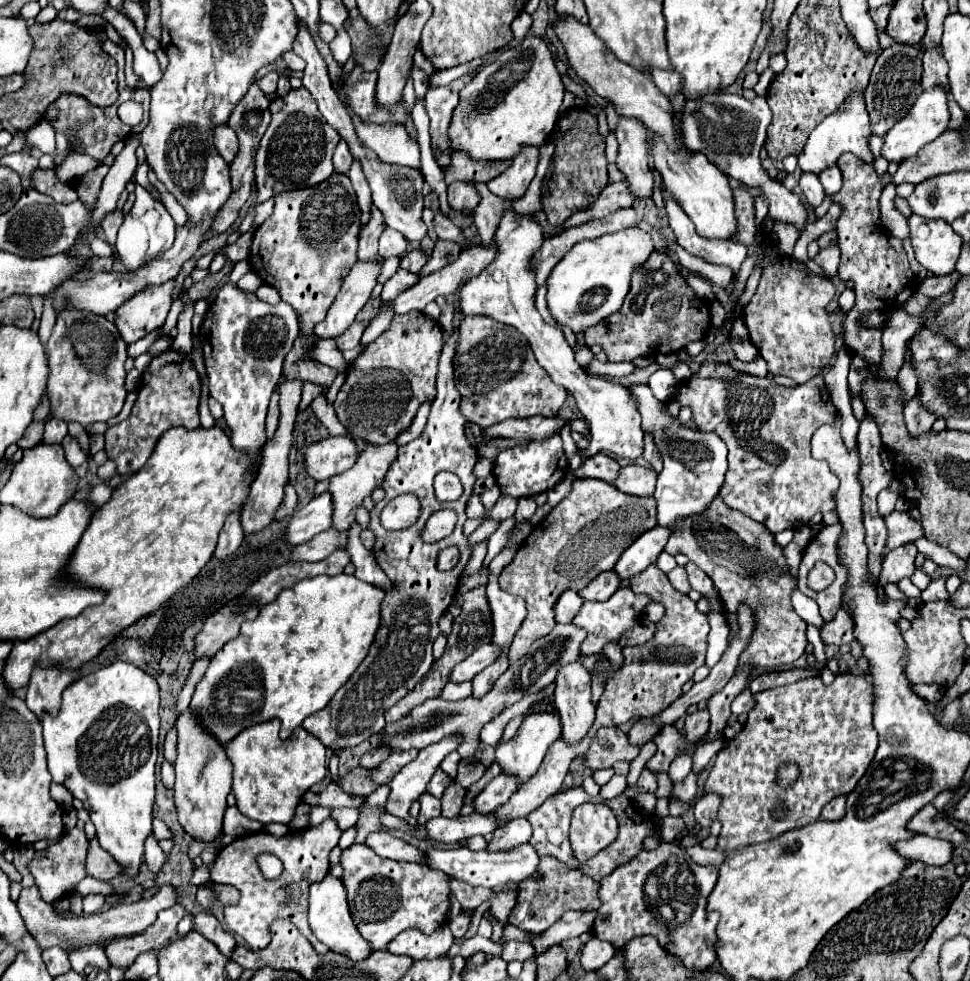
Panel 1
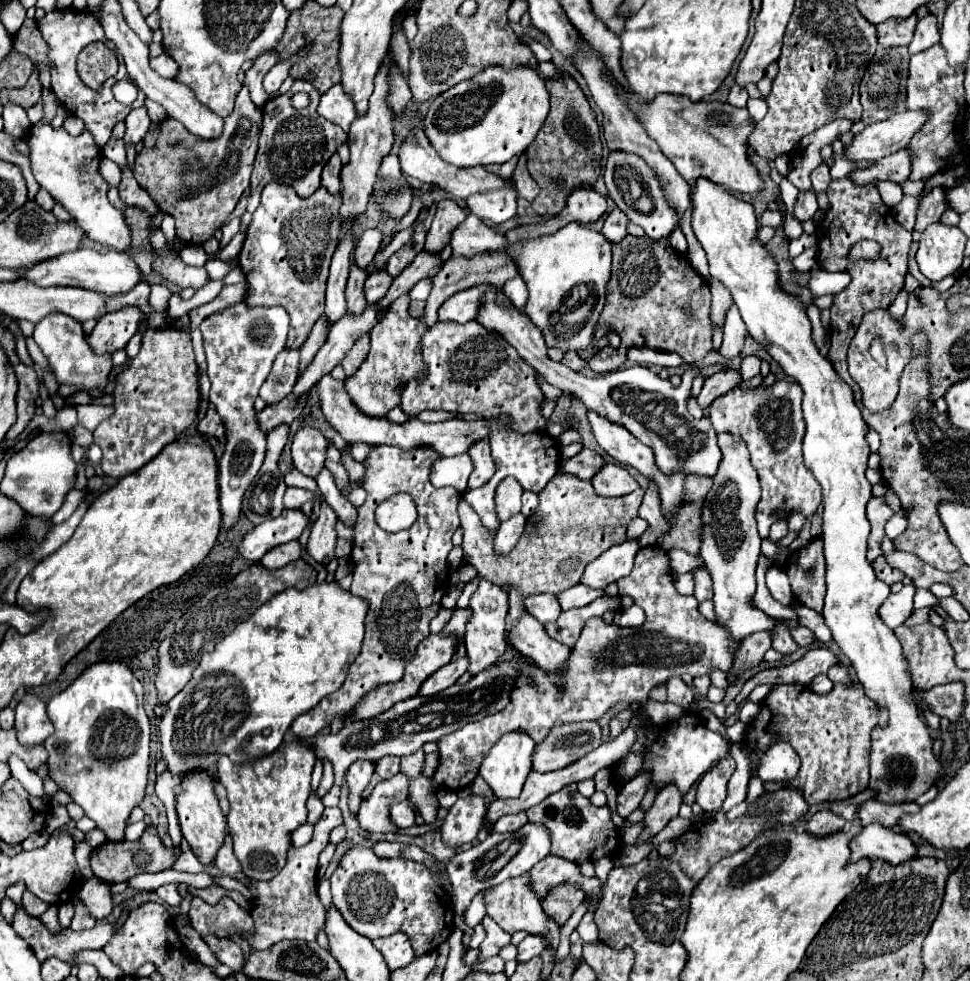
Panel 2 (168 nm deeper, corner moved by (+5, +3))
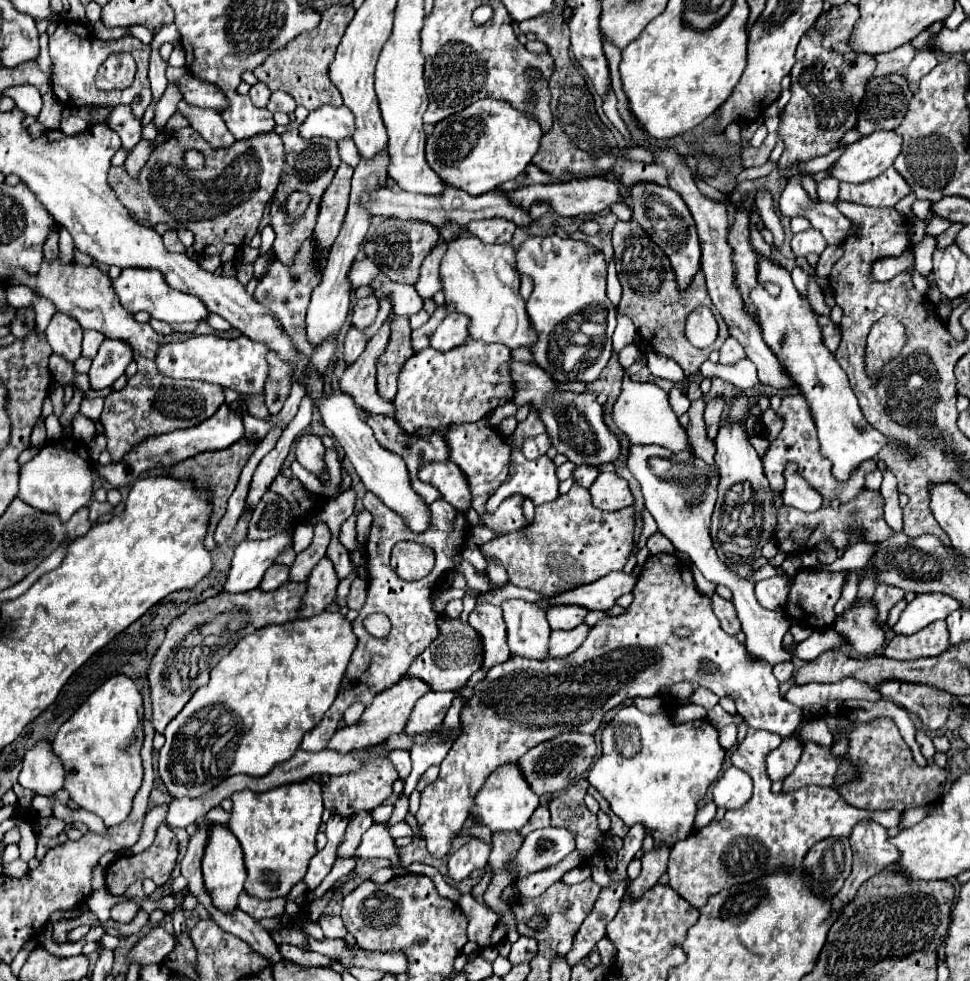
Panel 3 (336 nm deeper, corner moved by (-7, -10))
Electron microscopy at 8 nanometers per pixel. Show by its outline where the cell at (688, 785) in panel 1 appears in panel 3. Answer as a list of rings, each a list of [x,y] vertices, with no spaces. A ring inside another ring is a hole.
[[[667,847],[651,849],[649,853],[645,853],[641,857],[643,871],[641,871],[641,875],[637,879],[633,879],[629,883],[629,887],[627,887],[629,899],[639,899],[639,895],[643,895],[645,891],[649,891],[657,883],[657,879],[667,869],[667,859],[669,859],[669,849]]]

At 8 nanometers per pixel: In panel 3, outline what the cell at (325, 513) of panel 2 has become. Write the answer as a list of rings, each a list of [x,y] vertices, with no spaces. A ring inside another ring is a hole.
[[[321,559],[307,579],[307,595],[303,595],[303,611],[299,611],[299,619],[309,619],[331,607],[337,585],[339,579],[335,575],[333,563],[329,559]]]

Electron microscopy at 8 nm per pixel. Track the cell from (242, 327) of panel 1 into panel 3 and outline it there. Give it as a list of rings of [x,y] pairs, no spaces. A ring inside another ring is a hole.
[[[218,335],[193,336],[177,343],[165,343],[157,351],[157,369],[159,373],[173,379],[203,379],[221,387],[235,389],[243,395],[261,393],[267,379],[267,353],[269,349],[263,343],[257,343],[241,335],[227,339]]]

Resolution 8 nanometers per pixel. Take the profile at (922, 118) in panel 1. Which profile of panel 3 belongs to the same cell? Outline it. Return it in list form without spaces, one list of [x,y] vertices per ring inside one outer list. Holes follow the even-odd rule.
[[[873,131],[847,145],[841,157],[829,167],[829,175],[847,183],[875,179],[893,165],[895,155],[901,151],[901,143],[903,139],[895,131]]]

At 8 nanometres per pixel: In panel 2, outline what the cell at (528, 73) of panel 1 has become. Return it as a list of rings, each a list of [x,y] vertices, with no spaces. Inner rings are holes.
[[[529,64],[515,68],[487,66],[475,78],[459,82],[433,100],[425,116],[425,134],[449,164],[461,168],[503,164],[527,150],[545,122],[547,110],[547,82],[535,68]]]

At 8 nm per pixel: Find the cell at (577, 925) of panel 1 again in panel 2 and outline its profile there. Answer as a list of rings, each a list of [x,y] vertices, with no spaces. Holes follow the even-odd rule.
[[[529,934],[519,946],[519,956],[517,956],[517,962],[525,962],[525,960],[531,960],[533,956],[539,956],[545,948],[549,946],[547,938],[541,936],[541,934]]]

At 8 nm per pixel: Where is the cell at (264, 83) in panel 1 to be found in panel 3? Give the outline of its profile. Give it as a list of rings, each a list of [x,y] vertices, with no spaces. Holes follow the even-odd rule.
[[[273,91],[271,93],[271,99],[269,99],[269,103],[267,103],[267,109],[271,111],[271,113],[275,113],[275,111],[281,111],[281,113],[293,113],[295,111],[295,101],[291,99],[291,95],[287,95],[287,93],[281,93],[281,91]]]

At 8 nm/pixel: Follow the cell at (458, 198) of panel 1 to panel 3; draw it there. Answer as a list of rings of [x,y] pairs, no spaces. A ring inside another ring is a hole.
[[[439,241],[439,245],[423,259],[421,263],[421,269],[419,269],[419,279],[415,283],[415,289],[417,293],[423,297],[423,299],[429,299],[433,297],[437,291],[441,291],[441,283],[439,283],[439,265],[441,265],[441,259],[445,255],[445,245]]]

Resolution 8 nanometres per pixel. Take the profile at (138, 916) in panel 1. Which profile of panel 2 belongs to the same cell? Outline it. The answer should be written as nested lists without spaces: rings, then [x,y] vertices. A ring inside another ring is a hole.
[[[19,904],[17,912],[13,916],[13,928],[15,928],[17,934],[21,934],[29,942],[29,946],[37,954],[39,962],[43,962],[47,958],[53,958],[53,956],[55,958],[63,958],[67,962],[77,950],[83,950],[83,948],[95,948],[95,950],[97,948],[103,948],[113,938],[113,934],[117,932],[117,926],[115,924],[109,924],[107,920],[99,920],[91,930],[71,930],[71,928],[63,928],[61,932],[49,932],[39,918],[27,914],[27,910],[25,910],[23,904]]]

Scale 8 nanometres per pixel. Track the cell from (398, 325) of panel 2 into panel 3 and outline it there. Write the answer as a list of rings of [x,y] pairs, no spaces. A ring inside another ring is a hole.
[[[391,317],[391,335],[385,351],[379,355],[377,363],[377,389],[387,401],[393,401],[397,391],[397,377],[403,363],[413,355],[411,349],[411,327],[409,317]]]

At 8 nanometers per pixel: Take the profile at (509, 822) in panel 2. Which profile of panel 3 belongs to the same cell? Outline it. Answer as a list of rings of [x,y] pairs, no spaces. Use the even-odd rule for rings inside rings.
[[[539,805],[539,807],[535,809],[535,815],[531,815],[529,823],[527,823],[519,833],[521,833],[521,835],[529,835],[531,831],[541,829],[541,827],[547,827],[547,825],[551,825],[551,817],[549,817],[549,811],[547,811],[547,805]]]

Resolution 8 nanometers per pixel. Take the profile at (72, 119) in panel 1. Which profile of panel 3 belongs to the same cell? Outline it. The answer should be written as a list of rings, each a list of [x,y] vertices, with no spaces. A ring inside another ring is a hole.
[[[61,21],[57,23],[55,33],[49,37],[49,49],[51,49],[51,61],[53,61],[53,73],[51,73],[51,85],[53,93],[65,107],[117,107],[117,105],[131,105],[137,117],[143,117],[145,109],[151,103],[151,91],[149,91],[149,47],[143,45],[135,37],[123,37],[119,41],[103,41],[97,39],[91,29],[85,23],[73,23],[73,21]],[[111,53],[131,53],[131,57],[137,63],[137,75],[129,89],[123,91],[101,91],[95,87],[95,73],[103,65],[105,57]]]

